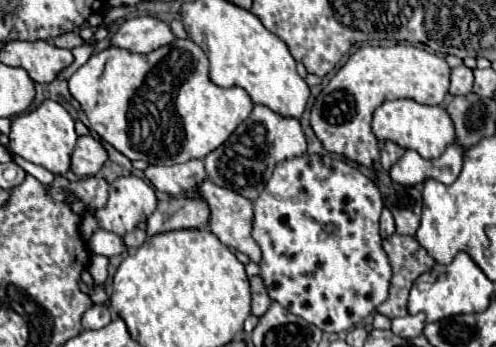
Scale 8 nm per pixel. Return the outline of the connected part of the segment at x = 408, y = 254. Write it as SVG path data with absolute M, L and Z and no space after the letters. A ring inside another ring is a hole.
M394 233L382 241L382 247L392 267L392 281L390 281L390 295L384 303L380 303L378 311L394 319L408 313L406 303L408 303L408 293L414 281L424 271L430 271L436 261L410 235Z

